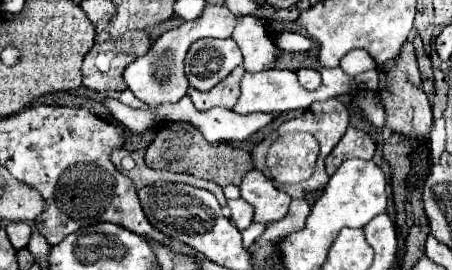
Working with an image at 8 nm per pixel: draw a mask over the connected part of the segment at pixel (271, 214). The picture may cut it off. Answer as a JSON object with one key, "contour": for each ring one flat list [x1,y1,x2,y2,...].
{"contour":[[250,170,240,184,242,198,254,206,254,222,270,224,282,220,288,212,290,198,282,190,278,190,272,180,268,180,262,172]]}

